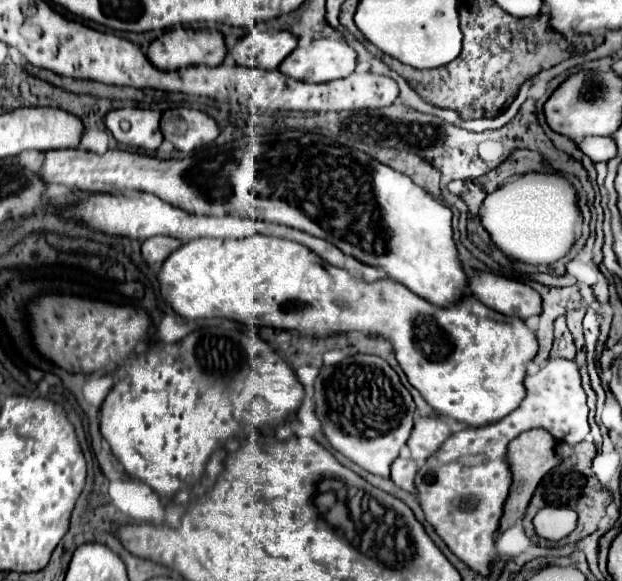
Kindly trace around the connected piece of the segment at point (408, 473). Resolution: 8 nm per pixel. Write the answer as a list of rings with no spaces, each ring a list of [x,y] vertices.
[[[399,456],[391,468],[391,480],[405,492],[415,494],[415,474],[419,466],[409,456]]]

